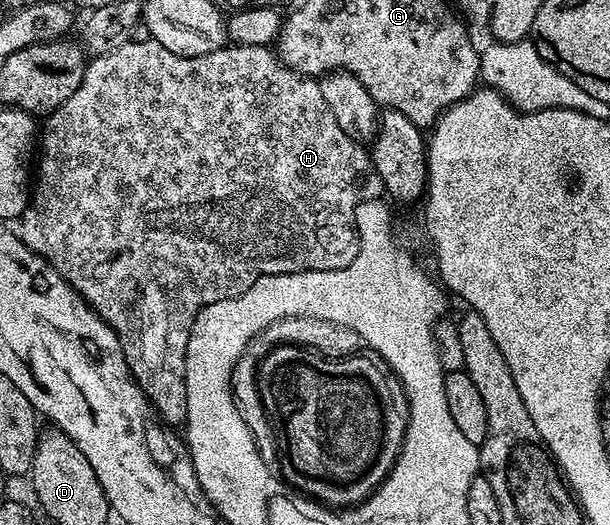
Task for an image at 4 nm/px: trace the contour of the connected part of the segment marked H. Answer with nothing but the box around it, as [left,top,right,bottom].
[18,40,385,424]

